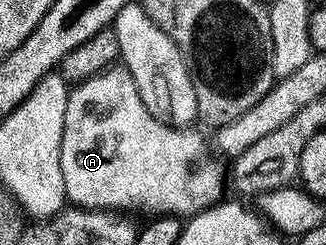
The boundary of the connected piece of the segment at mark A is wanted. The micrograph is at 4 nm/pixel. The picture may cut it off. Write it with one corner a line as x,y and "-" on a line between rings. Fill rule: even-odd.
115,64
77,83
66,95
60,172
64,172
67,199
75,207
115,212
154,210
150,212
173,212
178,216
186,216
203,207
213,206
223,201
222,185
227,185
228,174
224,166
222,170
220,163
202,158
205,150
206,142
194,128
169,126
154,118
138,95
135,80
122,64

